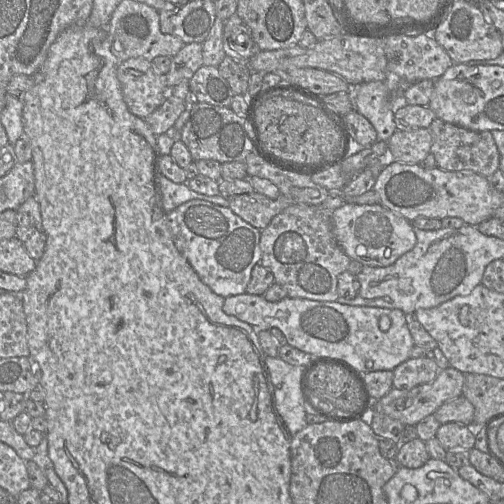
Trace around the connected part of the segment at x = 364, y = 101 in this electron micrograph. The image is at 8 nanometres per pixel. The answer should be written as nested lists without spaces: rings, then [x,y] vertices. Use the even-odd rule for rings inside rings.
[[[371,81],[352,86],[354,109],[375,128],[377,140],[386,141],[396,131],[395,104],[385,81]]]

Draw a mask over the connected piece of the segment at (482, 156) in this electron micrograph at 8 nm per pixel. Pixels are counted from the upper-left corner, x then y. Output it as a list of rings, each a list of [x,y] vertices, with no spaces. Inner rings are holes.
[[[435,118],[428,128],[432,136],[430,153],[436,166],[445,171],[471,171],[486,178],[500,165],[500,155],[491,131],[473,131]]]

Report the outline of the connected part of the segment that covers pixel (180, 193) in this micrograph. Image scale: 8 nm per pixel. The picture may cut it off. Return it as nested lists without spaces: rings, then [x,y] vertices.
[[[157,173],[156,184],[160,195],[161,207],[165,213],[169,213],[183,203],[193,199],[208,201],[221,207],[229,207],[230,202],[220,194],[209,196],[197,193],[191,190],[187,183],[174,183],[159,173]]]

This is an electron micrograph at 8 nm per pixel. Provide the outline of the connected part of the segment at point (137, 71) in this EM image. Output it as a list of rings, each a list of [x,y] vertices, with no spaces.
[[[130,58],[119,63],[117,79],[128,110],[142,119],[156,110],[169,93],[165,76],[158,74],[152,62],[145,58]]]

